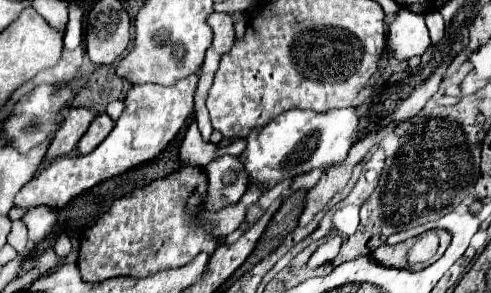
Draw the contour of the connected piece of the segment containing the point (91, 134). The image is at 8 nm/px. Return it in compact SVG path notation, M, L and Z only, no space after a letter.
M100 114L88 128L88 132L82 136L82 140L78 142L78 152L80 154L90 154L114 128L114 120L108 114Z

